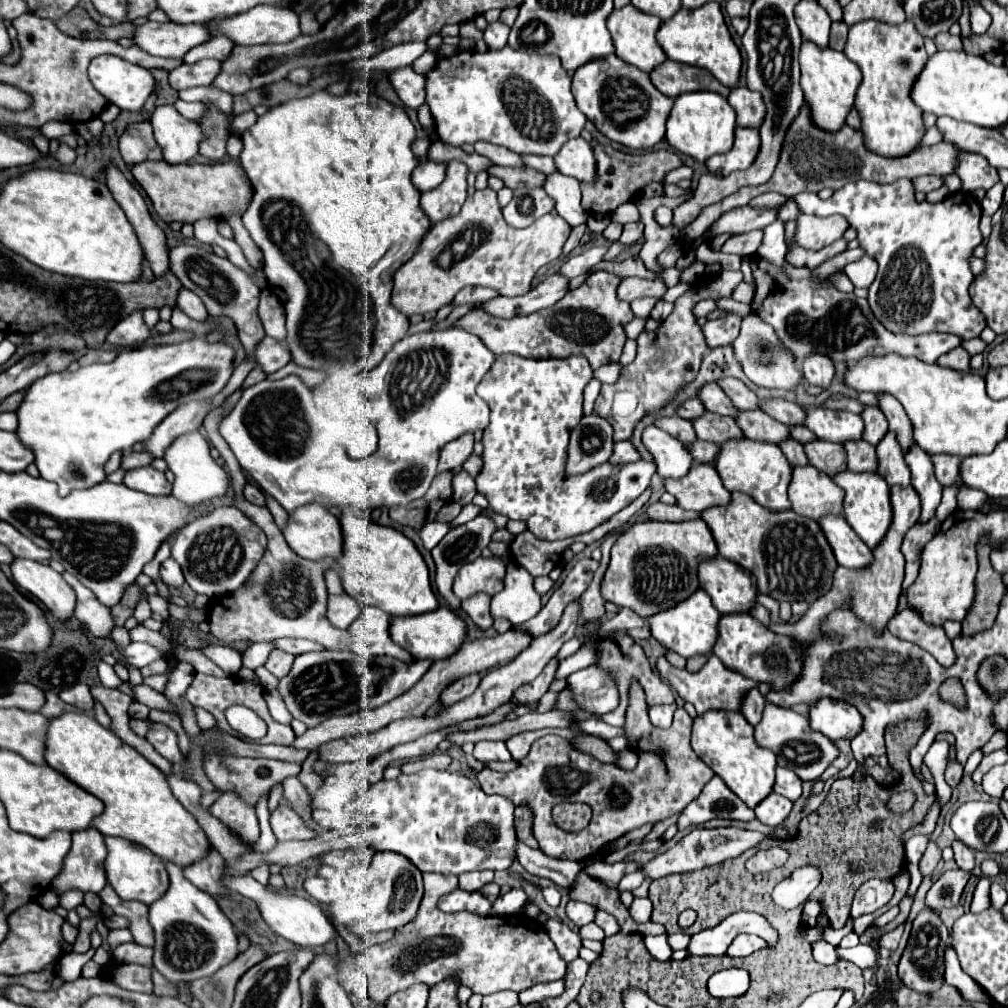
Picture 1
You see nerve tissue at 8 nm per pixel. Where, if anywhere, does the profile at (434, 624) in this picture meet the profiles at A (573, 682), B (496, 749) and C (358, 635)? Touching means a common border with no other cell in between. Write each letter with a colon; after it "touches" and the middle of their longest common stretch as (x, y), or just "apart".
A: apart
B: apart
C: touches (397, 643)

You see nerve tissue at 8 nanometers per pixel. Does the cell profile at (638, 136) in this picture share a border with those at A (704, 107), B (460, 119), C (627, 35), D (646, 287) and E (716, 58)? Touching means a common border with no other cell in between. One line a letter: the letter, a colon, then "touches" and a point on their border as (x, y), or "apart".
A: touches (667, 118)
B: touches (576, 102)
C: touches (631, 64)
D: apart
E: apart

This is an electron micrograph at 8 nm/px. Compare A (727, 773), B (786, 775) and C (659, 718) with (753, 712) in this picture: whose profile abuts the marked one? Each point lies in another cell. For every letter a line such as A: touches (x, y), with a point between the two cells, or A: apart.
A: touches (745, 718)
B: apart
C: apart

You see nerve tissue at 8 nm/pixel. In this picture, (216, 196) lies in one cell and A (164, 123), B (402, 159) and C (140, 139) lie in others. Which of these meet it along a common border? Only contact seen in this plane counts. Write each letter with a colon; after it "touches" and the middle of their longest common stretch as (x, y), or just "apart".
A: touches (174, 164)
B: touches (248, 183)
C: touches (146, 160)

